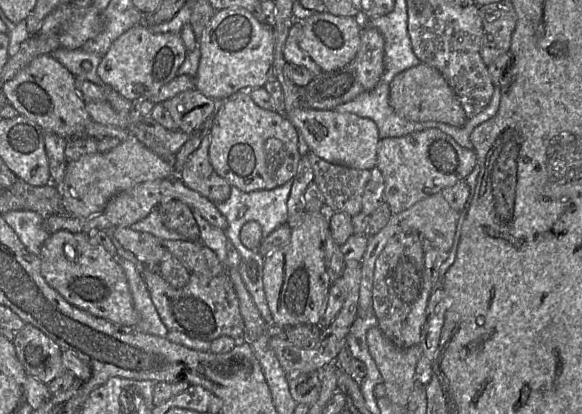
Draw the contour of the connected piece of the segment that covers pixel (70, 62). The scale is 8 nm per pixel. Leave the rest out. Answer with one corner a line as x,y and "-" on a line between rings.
59,48
52,53
53,57
65,66
76,79
88,80
97,85
104,84
97,74
102,56
85,52
82,48
68,50

